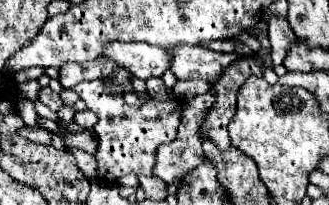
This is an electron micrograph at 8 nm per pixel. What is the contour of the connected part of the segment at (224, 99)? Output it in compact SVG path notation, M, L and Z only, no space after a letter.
M244 57L222 71L218 83L212 85L212 89L216 89L216 103L214 103L214 109L210 111L210 115L206 117L204 125L200 127L200 137L210 135L210 139L220 149L228 149L228 145L230 145L228 123L232 121L232 117L236 113L238 89L240 89L240 85L244 85L244 81L250 75L262 75L260 67L262 67L262 61L258 57Z

